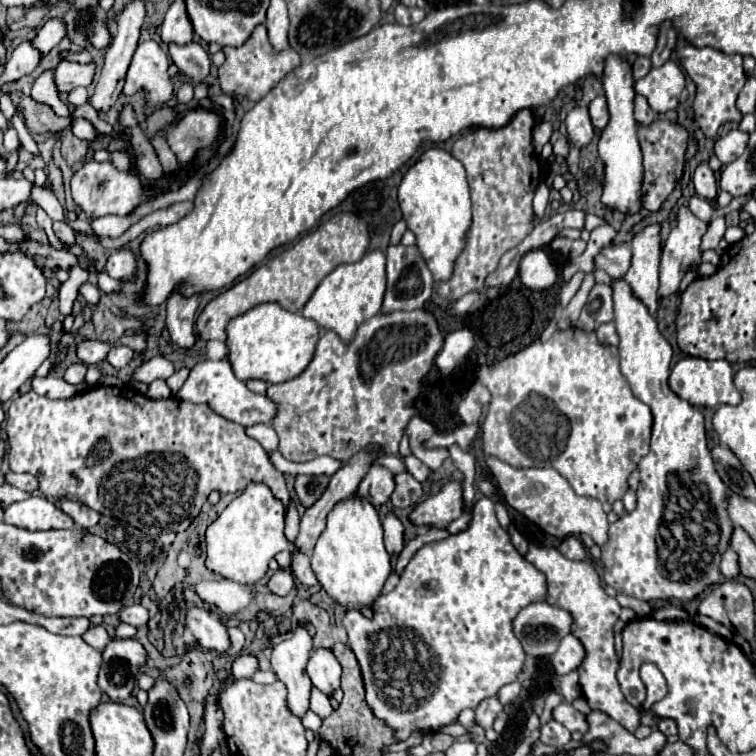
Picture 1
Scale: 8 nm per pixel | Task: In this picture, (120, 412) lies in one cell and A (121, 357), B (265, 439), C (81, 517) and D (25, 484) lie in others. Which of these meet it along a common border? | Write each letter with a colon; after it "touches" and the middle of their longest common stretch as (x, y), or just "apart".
A: apart
B: touches (255, 440)
C: touches (82, 503)
D: touches (29, 473)

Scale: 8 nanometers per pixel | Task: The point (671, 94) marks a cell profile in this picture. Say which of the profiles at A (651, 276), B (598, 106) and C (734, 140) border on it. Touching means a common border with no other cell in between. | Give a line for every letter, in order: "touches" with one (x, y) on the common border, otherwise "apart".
A: apart
B: apart
C: apart

